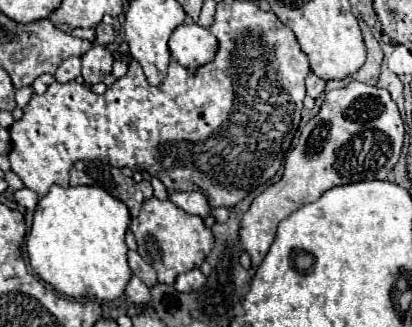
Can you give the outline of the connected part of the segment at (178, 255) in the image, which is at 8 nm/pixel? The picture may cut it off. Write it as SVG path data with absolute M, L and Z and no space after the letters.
M145 200L139 216L131 222L131 232L135 234L139 246L137 252L157 270L157 278L163 284L173 284L179 274L199 268L213 248L211 228L207 228L199 216L187 214L171 200Z

